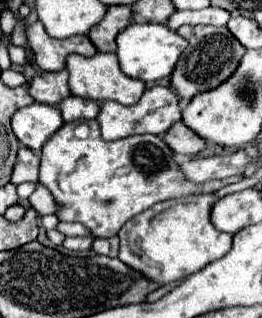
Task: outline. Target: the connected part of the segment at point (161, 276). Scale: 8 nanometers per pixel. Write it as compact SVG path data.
M212 194L184 196L166 202L158 202L152 208L140 212L124 224L120 230L120 254L118 258L140 270L158 284L170 284L178 278L190 276L202 270L206 264L220 260L232 248L232 236L220 232L210 222L210 208L216 202Z

